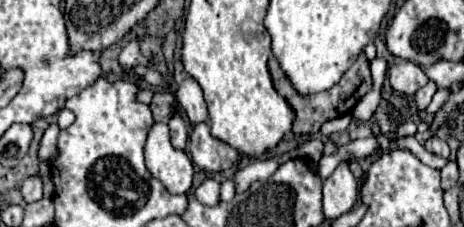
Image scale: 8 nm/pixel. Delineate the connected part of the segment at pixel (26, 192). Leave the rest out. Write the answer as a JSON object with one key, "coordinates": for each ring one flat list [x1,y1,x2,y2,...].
{"coordinates":[[38,176,28,178,28,180,24,182,24,186,22,186,20,192,22,192,22,198,24,198,26,204,42,200,42,180,40,180]]}

